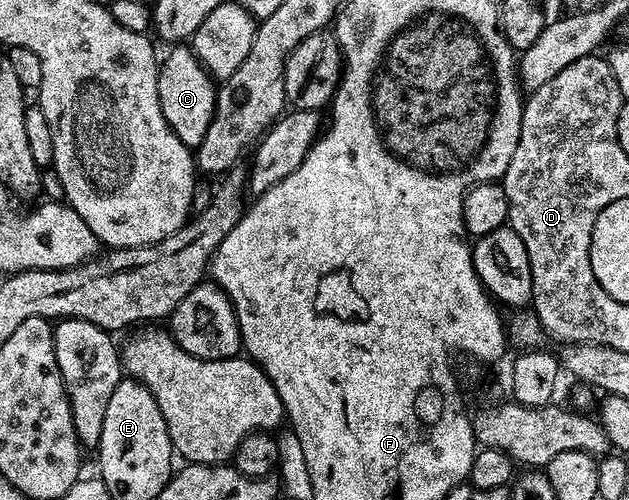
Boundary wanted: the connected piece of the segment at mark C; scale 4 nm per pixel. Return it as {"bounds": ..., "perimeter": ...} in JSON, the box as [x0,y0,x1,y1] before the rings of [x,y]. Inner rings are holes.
{"bounds":[158,45,217,148],"perimeter":[[[176,45],[168,56],[163,56],[159,64],[158,101],[162,105],[162,117],[174,129],[178,141],[187,147],[196,148],[202,145],[202,137],[206,137],[206,129],[210,129],[210,121],[216,108],[217,84],[206,68],[200,64],[198,57],[188,45]]]}

